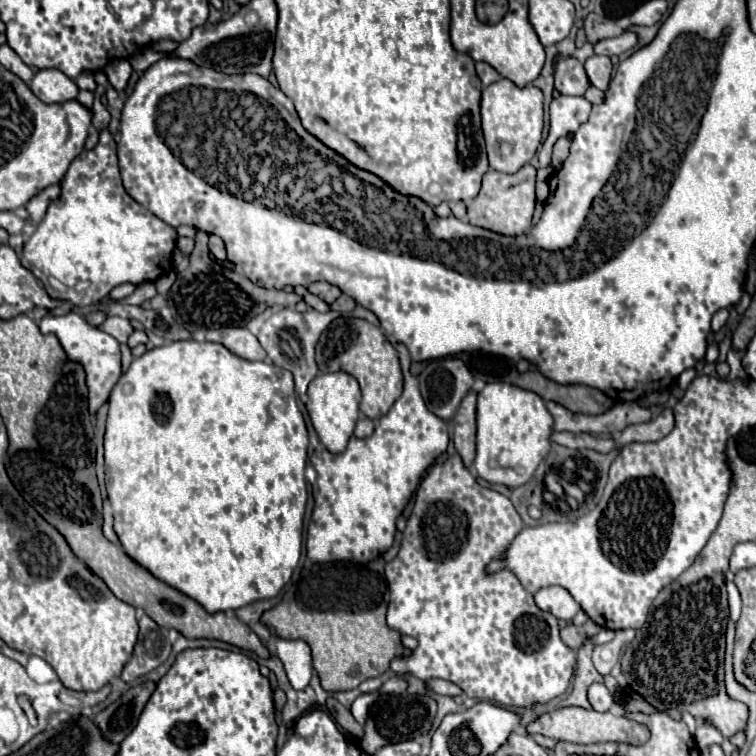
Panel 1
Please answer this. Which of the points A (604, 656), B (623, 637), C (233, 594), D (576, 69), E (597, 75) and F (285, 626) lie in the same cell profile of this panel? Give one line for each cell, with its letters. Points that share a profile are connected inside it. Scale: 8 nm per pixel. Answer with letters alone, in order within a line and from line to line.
A B
C
D
E
F

